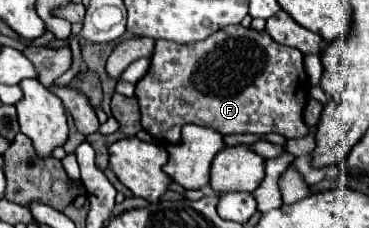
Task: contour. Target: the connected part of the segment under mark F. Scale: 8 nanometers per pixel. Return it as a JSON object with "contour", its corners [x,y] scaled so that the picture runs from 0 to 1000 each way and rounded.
{"contour":[[[659,110],[610,118],[556,180],[480,197],[420,180],[409,294],[366,373],[382,548],[431,627],[474,627],[501,539],[545,539],[604,592],[626,583],[762,583],[778,610],[837,592],[821,478],[837,434],[837,346],[821,303],[821,232],[772,206],[718,136]]]}

